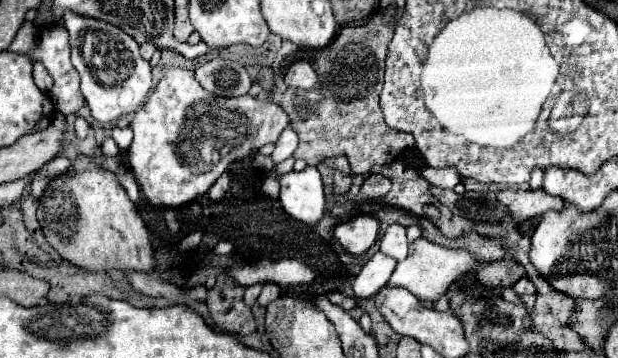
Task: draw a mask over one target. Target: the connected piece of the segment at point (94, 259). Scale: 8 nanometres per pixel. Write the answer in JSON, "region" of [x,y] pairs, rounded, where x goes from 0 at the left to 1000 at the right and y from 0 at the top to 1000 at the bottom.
{"region":[[[125,439],[115,461],[115,472],[102,489],[86,500],[70,550],[63,556],[63,589],[60,612],[66,623],[70,656],[79,673],[79,684],[108,729],[118,740],[138,751],[138,757],[180,757],[189,751],[196,763],[212,757],[248,757],[248,684],[241,668],[241,640],[235,634],[231,612],[225,606],[215,561],[206,550],[202,528],[186,506],[186,489],[173,472],[163,472],[157,455],[150,455],[144,439]]]}

